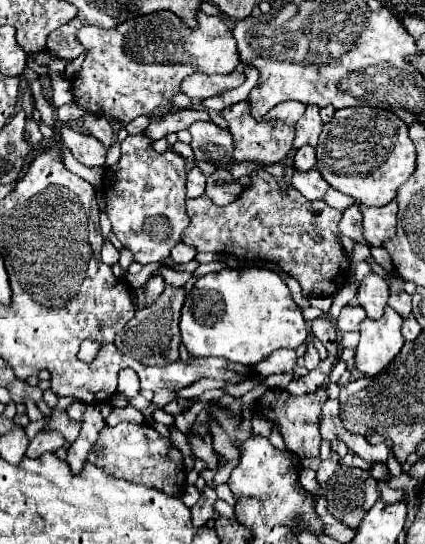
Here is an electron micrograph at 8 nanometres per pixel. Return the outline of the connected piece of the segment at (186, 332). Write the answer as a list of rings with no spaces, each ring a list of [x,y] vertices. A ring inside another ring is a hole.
[[[223,269],[199,277],[187,293],[181,311],[181,337],[193,357],[225,357],[241,365],[255,365],[275,349],[297,349],[309,331],[283,279],[271,269]]]

